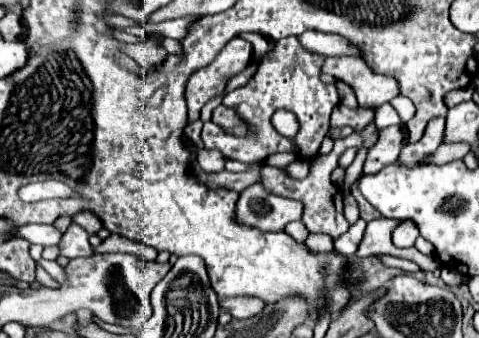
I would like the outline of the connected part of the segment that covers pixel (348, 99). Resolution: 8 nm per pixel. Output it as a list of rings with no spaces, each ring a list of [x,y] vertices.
[[[337,81],[336,87],[340,95],[341,104],[352,109],[358,107],[358,102],[355,93],[350,86],[348,86],[342,81]]]

